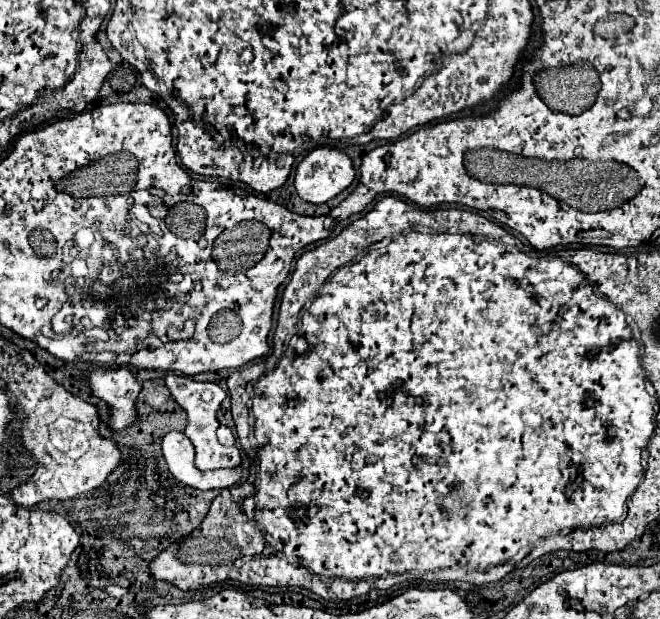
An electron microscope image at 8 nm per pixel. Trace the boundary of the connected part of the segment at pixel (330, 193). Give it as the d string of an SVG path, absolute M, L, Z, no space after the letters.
M315 148L295 172L295 190L309 204L325 204L351 186L355 168L351 158L337 148Z

